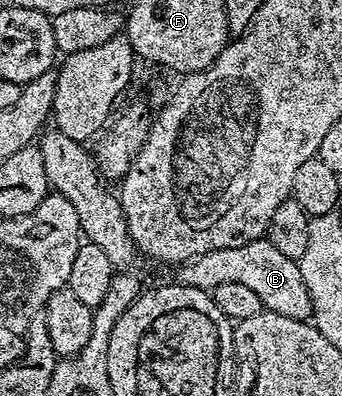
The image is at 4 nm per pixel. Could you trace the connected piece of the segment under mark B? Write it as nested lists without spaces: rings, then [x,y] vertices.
[[[267,240],[242,244],[238,248],[218,248],[214,252],[206,252],[179,263],[175,270],[175,285],[210,292],[218,288],[218,284],[243,284],[258,295],[264,309],[278,312],[278,316],[290,316],[294,320],[308,320],[312,317],[310,292],[306,288],[306,280],[302,280],[299,261],[282,256],[282,252],[278,252],[278,248],[274,248],[274,244]]]

